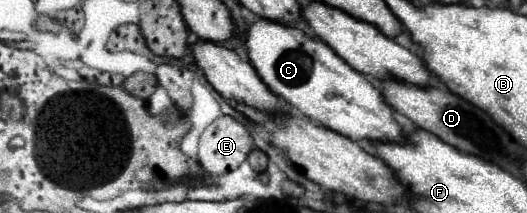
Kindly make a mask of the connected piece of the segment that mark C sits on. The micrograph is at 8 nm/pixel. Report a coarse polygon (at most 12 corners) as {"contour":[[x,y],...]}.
{"contour":[[249,24],[275,96],[353,140],[403,138],[363,74],[297,26]]}

